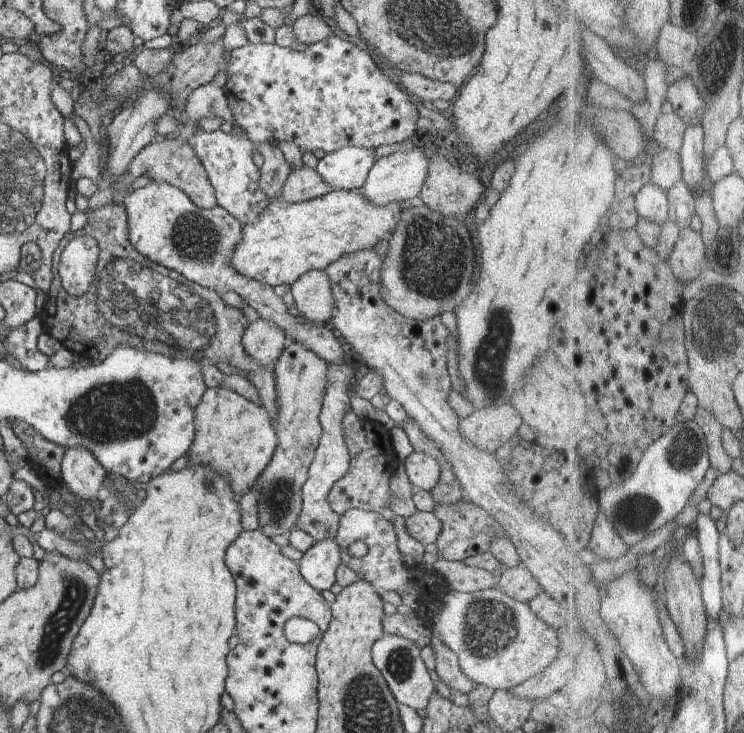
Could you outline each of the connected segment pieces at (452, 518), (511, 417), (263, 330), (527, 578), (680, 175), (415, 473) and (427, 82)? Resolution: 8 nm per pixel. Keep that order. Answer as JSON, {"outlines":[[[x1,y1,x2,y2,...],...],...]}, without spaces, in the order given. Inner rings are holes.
{"outlines":[[[455,499,448,504,436,503,433,513,442,525,436,542,440,559,452,562,463,561,468,556,482,554,491,548,491,544,494,542,492,536,496,534,496,530,488,528,492,518,488,516,484,508,478,508,478,504,474,504,470,500]],[[508,402,474,410,468,417,459,420,459,431,468,444,496,454,500,451,498,446,502,447,510,440,521,424,520,414]],[[258,319,246,327,241,343,255,363,273,368,287,341,287,336,279,326,273,322]],[[523,564,504,569,498,586,503,593,521,603,528,603,538,593,544,592,539,581]],[[664,149,652,156,652,182,671,191,680,181,685,180,685,166,682,155,672,149]],[[413,450,406,458,404,466,415,490,431,491,438,484,441,475,438,458]],[[406,72,401,78,401,85,414,99,424,102,444,100,451,103,457,90,451,83,436,82,435,79,415,72]]]}

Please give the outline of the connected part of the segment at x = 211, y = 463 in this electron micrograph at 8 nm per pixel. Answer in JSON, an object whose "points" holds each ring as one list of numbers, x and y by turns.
{"points":[[225,386,207,388,202,395,200,404,196,407,194,417,195,435,185,456,189,457,187,466,204,465,227,478,230,488,240,498,254,488,260,473,267,467,273,455,277,438,273,432,273,422,264,406,258,402,249,401]]}

